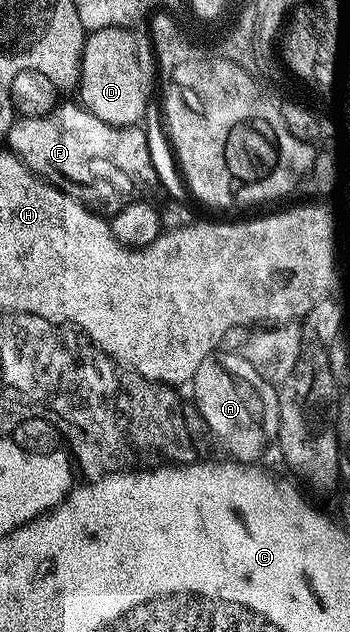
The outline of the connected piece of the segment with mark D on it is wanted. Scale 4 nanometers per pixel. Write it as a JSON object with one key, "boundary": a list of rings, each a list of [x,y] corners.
{"boundary":[[[126,27],[93,30],[83,40],[76,61],[77,100],[82,108],[96,115],[96,119],[119,127],[134,127],[146,109],[142,61],[138,58],[138,45],[128,30]]]}

